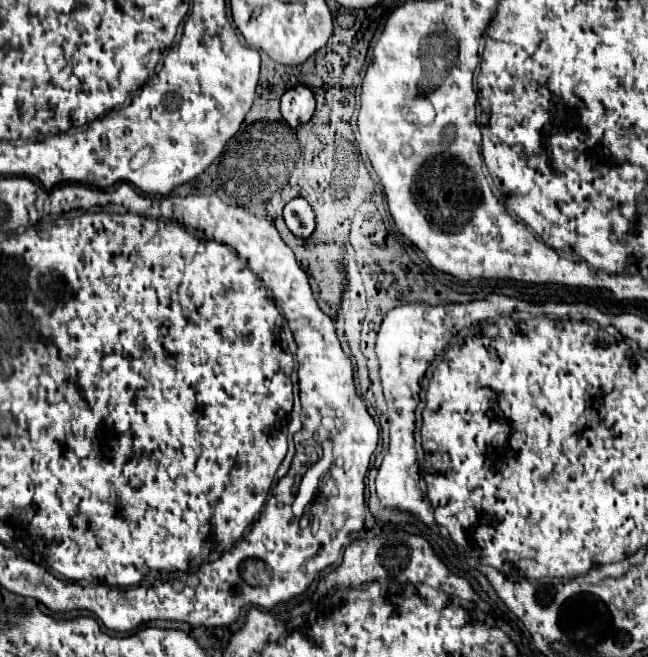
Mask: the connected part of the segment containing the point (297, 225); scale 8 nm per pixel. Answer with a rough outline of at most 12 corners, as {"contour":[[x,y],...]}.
{"contour":[[302,197],[284,207],[288,229],[308,239],[316,227],[314,211]]}

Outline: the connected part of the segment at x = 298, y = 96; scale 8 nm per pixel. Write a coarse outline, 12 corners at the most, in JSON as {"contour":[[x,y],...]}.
{"contour":[[310,87],[282,95],[280,113],[290,127],[306,125],[314,113]]}

